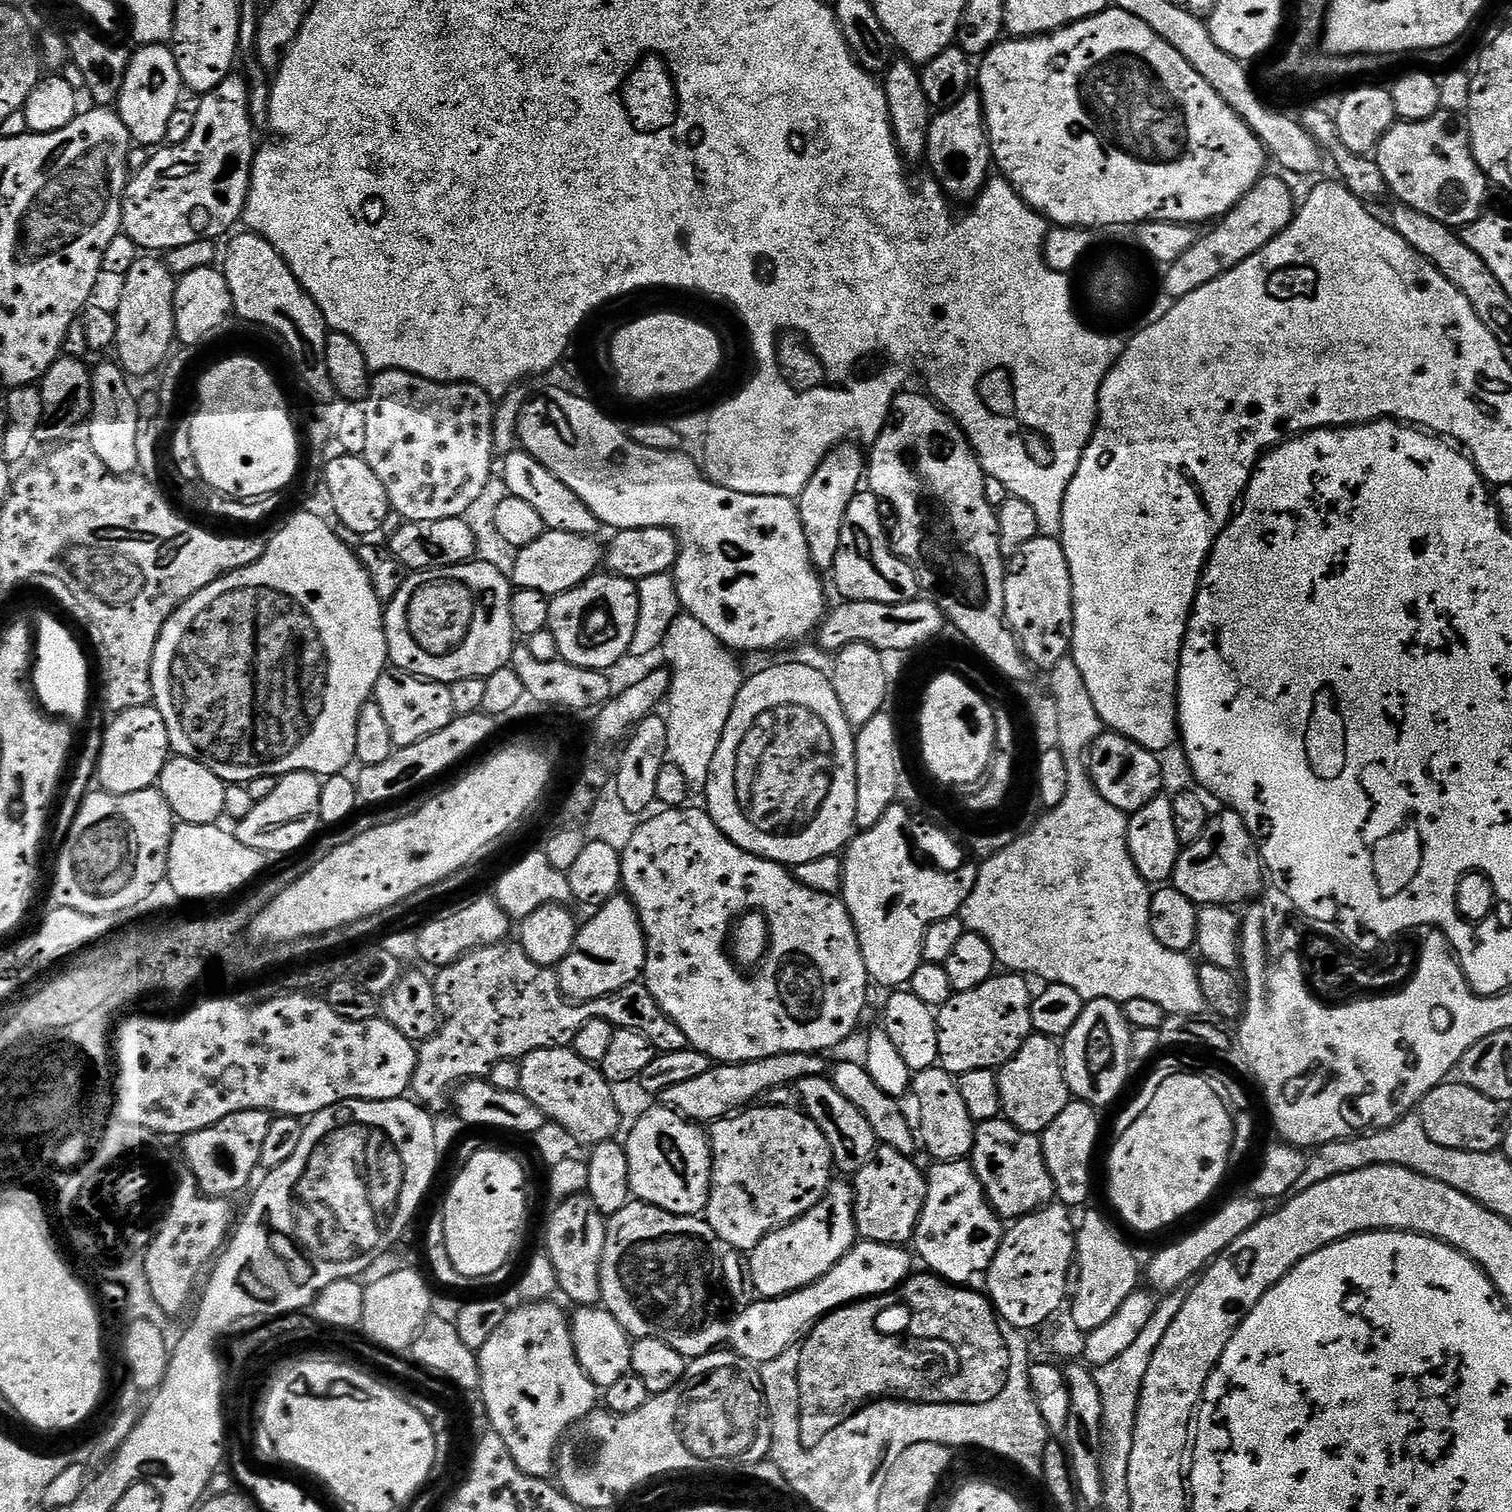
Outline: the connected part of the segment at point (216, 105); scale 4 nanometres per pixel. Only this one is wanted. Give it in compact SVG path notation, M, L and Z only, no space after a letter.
M233 74L213 92L203 93L199 100L200 109L195 109L193 130L184 144L164 146L153 151L149 155L153 156L137 172L135 169L124 189L122 232L140 250L167 254L171 248L187 246L190 242L216 242L220 240L219 236L227 237L233 231L231 228L241 223L252 185L252 163L258 151L256 136L252 133L252 116L248 113L248 84L239 74Z

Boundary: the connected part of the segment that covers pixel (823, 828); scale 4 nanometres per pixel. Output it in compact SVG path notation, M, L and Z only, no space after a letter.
M776 664L773 668L764 668L761 672L756 672L753 676L749 675L745 679L744 684L740 687L738 698L732 707L730 718L726 722L726 730L720 739L718 750L714 754L714 762L710 766L710 774L708 775L708 783L706 785L706 793L708 792L708 804L706 803L706 811L717 826L722 830L722 834L726 838L730 838L742 850L746 850L755 856L761 856L767 860L773 860L785 866L795 866L802 862L814 862L814 858L826 858L827 856L834 856L843 853L847 849L850 841L853 839L854 833L857 831L856 827L856 803L858 802L858 786L856 785L856 738L854 735L853 725L849 724L846 714L842 710L842 706L838 702L838 694L834 694L832 689L831 679L827 675L824 676L816 668L811 668L808 664Z

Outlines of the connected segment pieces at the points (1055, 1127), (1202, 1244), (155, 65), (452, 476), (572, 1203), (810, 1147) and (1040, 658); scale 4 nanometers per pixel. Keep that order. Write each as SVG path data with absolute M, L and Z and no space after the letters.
M1073 1099L1042 1134L1044 1161L1056 1187L1055 1199L1072 1210L1086 1203L1092 1192L1092 1155L1100 1140L1100 1116L1091 1104Z
M1245 1194L1245 1196L1238 1197L1237 1200L1230 1201L1229 1204L1222 1205L1201 1228L1194 1229L1189 1236L1182 1237L1177 1244L1162 1249L1149 1262L1148 1268L1146 1264L1146 1280L1153 1284L1151 1287L1157 1293L1167 1294L1176 1290L1191 1276L1203 1273L1206 1266L1229 1248L1238 1237L1246 1234L1246 1230L1253 1228L1265 1214L1265 1201L1258 1200L1251 1194Z
M146 44L131 53L120 99L114 108L137 145L145 144L148 150L152 150L165 143L170 118L182 104L180 92L182 93L182 85L176 53L168 44Z
M395 368L389 372L377 372L371 377L363 406L366 410L366 450L362 457L385 486L391 511L401 521L410 523L428 524L463 517L494 477L493 397L473 384L439 384L436 380Z
M581 1194L561 1200L555 1205L548 1220L548 1245L546 1251L551 1257L557 1274L559 1291L576 1306L596 1306L601 1303L602 1282L600 1267L602 1254L608 1237L606 1217L594 1206L594 1202Z
M752 1106L715 1121L710 1128L712 1146L712 1190L706 1219L721 1245L751 1254L774 1230L806 1214L826 1195L834 1183L834 1161L826 1134L807 1114L796 1108Z
M1035 536L1018 554L1007 561L1004 574L1004 618L1008 621L1009 628L1020 643L1020 650L1028 659L1029 665L1045 670L1055 668L1058 662L1062 662L1071 653L1072 635L1074 634L1074 610L1072 609L1072 579L1070 578L1070 566L1066 562L1064 547L1059 539L1054 536Z

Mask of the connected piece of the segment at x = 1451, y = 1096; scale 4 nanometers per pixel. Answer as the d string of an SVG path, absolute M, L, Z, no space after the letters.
M1445 1082L1430 1090L1418 1105L1418 1115L1422 1126L1426 1126L1426 1134L1430 1134L1430 1142L1438 1142L1438 1146L1446 1146L1450 1150L1466 1150L1467 1152L1495 1152L1504 1143L1504 1126L1506 1117L1501 1101L1486 1098L1486 1094L1478 1094L1463 1082Z

